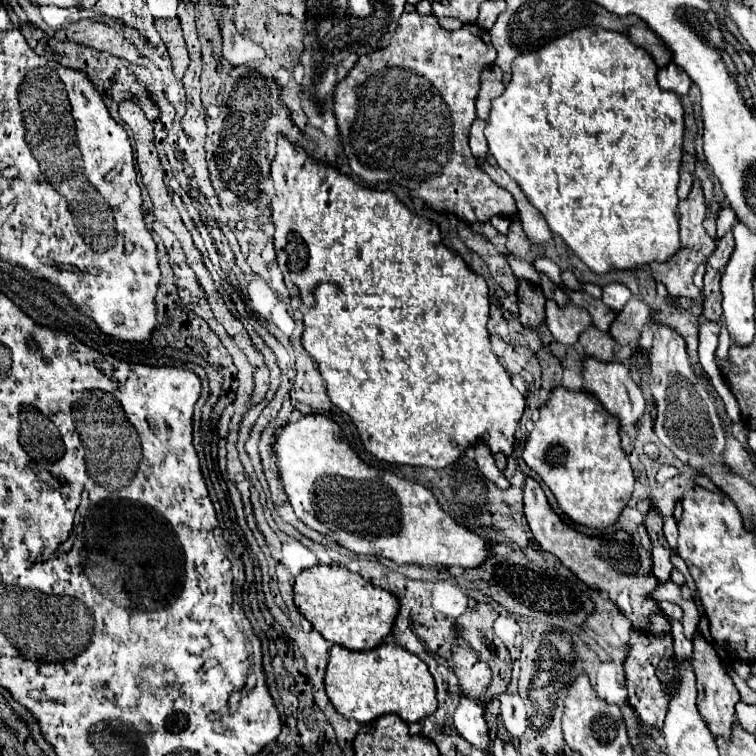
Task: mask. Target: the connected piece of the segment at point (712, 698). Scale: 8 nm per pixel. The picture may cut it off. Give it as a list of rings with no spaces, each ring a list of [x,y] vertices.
[[[699,630],[693,634],[693,656],[689,662],[695,668],[695,676],[697,676],[699,714],[703,716],[709,732],[713,732],[713,738],[731,740],[731,726],[735,722],[735,704],[739,702],[739,692],[737,692],[731,676],[721,668],[715,648],[703,638],[703,634]]]

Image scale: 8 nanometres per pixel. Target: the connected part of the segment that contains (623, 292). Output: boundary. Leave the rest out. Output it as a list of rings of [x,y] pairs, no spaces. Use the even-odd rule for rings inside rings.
[[[609,284],[603,288],[603,304],[607,304],[615,314],[619,314],[619,308],[623,308],[623,304],[627,304],[627,300],[631,298],[631,292],[627,286],[623,284]]]

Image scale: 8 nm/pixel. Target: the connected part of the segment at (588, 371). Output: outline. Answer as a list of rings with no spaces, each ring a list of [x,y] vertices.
[[[585,358],[585,370],[583,370],[583,386],[585,392],[593,394],[601,406],[619,420],[619,430],[625,432],[633,442],[637,440],[637,422],[643,414],[645,400],[639,390],[639,386],[631,378],[631,370],[625,364],[605,364],[597,362],[595,358]]]

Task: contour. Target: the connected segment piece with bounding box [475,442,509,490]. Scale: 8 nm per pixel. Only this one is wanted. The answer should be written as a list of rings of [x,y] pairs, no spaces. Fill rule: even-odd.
[[[477,444],[475,446],[475,462],[477,462],[477,466],[479,466],[479,470],[481,470],[481,474],[487,478],[487,480],[491,480],[493,484],[497,484],[499,488],[509,488],[509,482],[507,482],[507,478],[503,476],[503,472],[499,472],[497,470],[497,466],[495,466],[495,460],[493,460],[493,456],[491,456],[491,452],[487,450],[487,446],[485,444]]]

